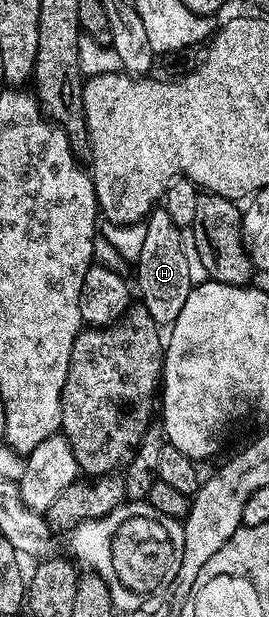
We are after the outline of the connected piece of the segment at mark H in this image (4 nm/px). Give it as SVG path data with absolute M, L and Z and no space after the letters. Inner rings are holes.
M164 207L155 208L148 218L146 227L146 234L142 237L142 250L138 253L138 285L136 281L136 289L137 292L138 289L142 292L141 302L152 315L154 322L159 327L169 327L180 315L180 311L184 307L184 299L188 299L192 288L189 279L188 260L185 258L184 243L181 242L182 229L174 225Z

